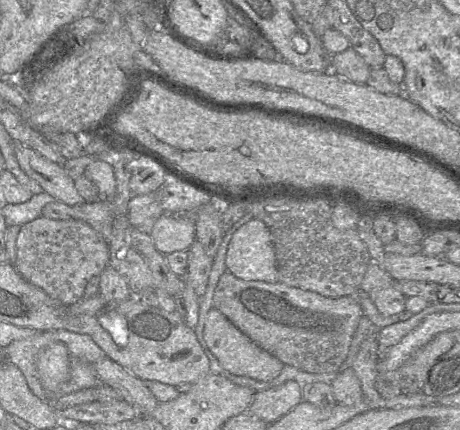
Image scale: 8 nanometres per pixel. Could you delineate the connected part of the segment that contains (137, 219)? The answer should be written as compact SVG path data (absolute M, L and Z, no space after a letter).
M159 190L144 195L133 195L129 202L127 216L130 224L148 235L156 221L164 214L158 201L158 192Z

